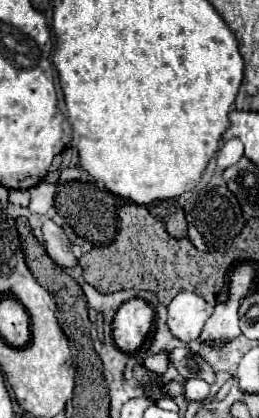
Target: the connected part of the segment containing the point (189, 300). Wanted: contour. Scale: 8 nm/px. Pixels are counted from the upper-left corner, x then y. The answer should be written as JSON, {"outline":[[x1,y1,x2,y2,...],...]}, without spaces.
{"outline":[[179,293,169,303,167,313,167,327,179,341,193,341,199,337,205,321,211,317,213,307,195,293]]}

